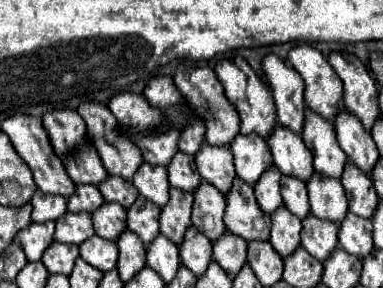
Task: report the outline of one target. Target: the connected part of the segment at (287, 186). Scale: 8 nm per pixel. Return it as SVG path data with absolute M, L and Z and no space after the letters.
M283 175L281 177L281 197L283 197L283 205L293 215L299 215L299 217L309 215L309 197L307 197L305 181L301 181L297 177Z

